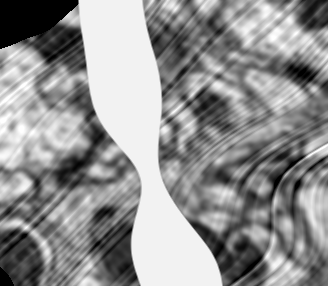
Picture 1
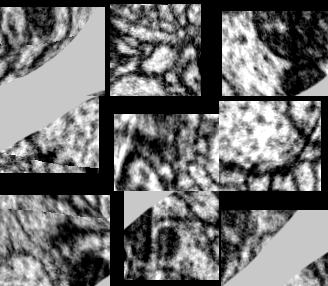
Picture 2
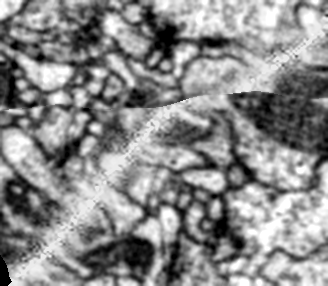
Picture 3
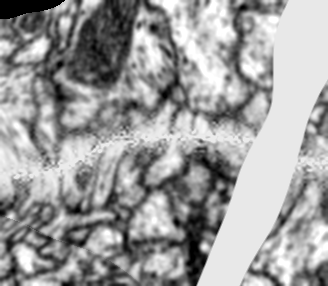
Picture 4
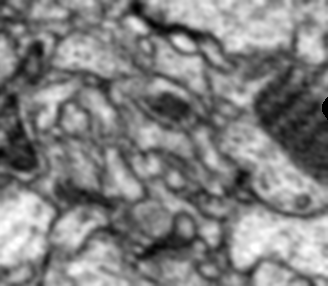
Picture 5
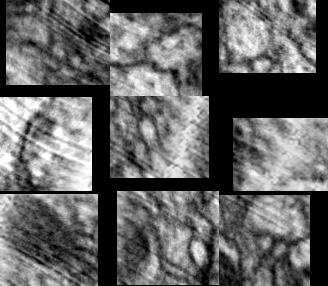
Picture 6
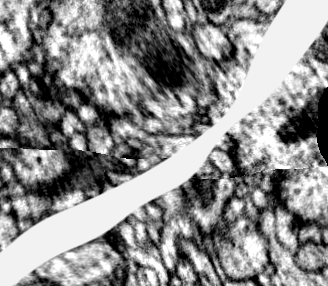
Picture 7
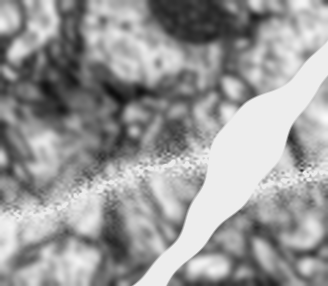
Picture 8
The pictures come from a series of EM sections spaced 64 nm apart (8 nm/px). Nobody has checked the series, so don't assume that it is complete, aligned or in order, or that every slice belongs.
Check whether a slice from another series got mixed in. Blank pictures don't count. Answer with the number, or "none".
none

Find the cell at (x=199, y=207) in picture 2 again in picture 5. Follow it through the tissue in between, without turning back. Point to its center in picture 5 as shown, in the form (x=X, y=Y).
(x=104, y=114)

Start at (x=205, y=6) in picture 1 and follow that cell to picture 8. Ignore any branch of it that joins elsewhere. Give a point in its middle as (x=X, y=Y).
(x=263, y=0)

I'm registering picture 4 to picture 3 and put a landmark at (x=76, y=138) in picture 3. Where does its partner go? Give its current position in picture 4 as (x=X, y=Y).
(x=26, y=246)

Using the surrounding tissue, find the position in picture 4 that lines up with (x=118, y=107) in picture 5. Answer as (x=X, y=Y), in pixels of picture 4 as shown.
(x=87, y=230)

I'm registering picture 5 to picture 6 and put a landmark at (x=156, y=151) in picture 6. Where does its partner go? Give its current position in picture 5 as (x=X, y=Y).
(x=160, y=166)

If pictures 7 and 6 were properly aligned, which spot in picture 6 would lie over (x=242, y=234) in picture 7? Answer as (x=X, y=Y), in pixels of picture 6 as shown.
(x=256, y=18)

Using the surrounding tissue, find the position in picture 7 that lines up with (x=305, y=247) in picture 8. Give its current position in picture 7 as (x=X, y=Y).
(x=248, y=272)

